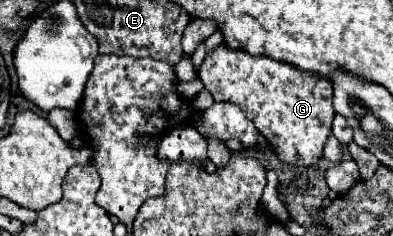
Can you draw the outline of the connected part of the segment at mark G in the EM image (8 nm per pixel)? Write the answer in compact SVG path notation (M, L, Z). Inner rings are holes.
M224 43L206 55L198 69L198 79L212 93L214 101L238 103L282 161L302 167L314 165L322 157L336 115L332 107L332 83L328 79L266 55L250 55L244 49L234 51Z

